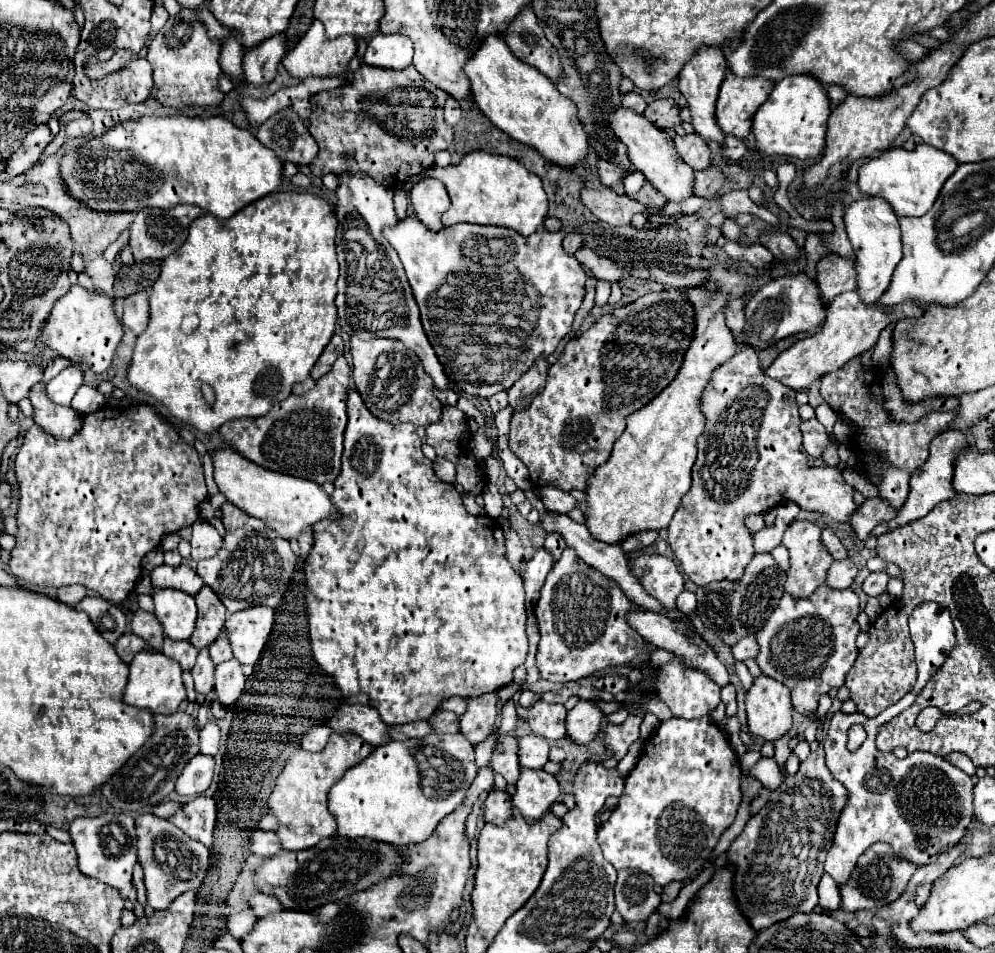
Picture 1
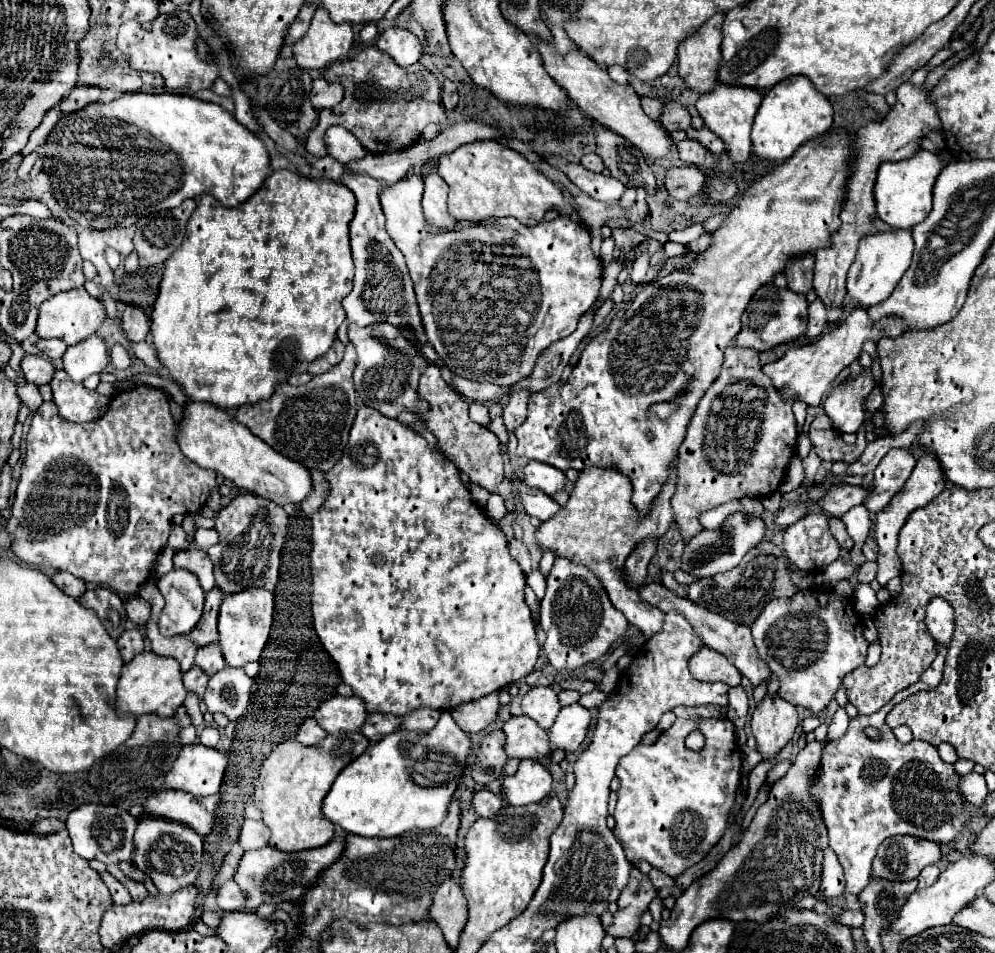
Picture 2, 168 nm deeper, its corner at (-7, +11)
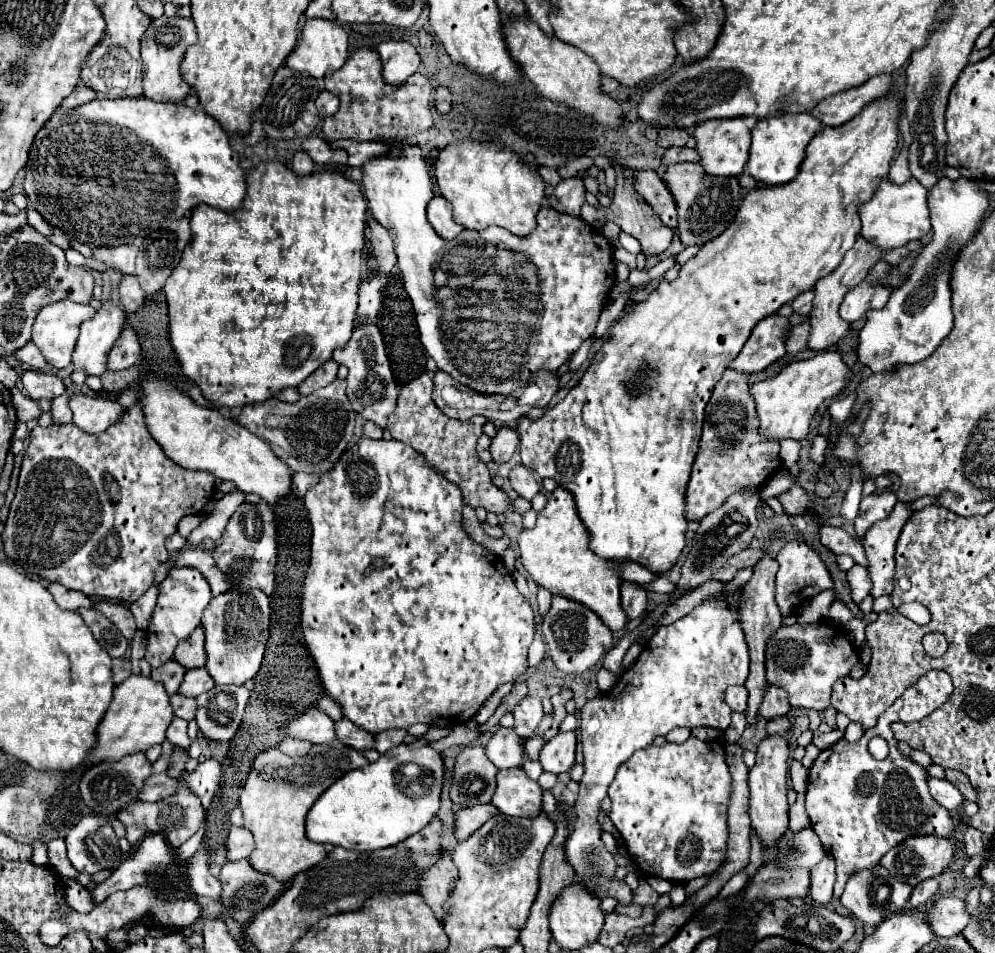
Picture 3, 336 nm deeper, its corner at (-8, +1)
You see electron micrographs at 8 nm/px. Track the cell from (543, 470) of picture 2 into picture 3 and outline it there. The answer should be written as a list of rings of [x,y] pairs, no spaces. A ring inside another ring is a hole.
[[[510,470],[508,480],[510,480],[510,486],[512,486],[522,498],[532,500],[532,498],[540,492],[540,484],[538,484],[538,480],[534,478],[534,474],[532,474],[530,470]]]

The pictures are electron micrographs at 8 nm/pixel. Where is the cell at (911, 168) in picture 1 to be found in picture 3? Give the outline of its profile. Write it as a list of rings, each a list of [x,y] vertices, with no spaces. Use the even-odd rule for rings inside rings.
[[[914,178],[902,186],[882,180],[876,194],[858,208],[858,216],[862,222],[860,236],[882,250],[906,246],[912,240],[924,238],[932,230],[926,206],[926,188],[920,186],[920,182],[914,182]]]

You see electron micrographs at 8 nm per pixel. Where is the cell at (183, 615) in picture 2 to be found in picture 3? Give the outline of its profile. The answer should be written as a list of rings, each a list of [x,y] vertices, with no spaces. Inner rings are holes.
[[[176,566],[170,570],[166,580],[158,586],[158,600],[156,600],[152,622],[148,626],[148,636],[146,636],[146,656],[144,658],[148,658],[148,664],[152,668],[158,668],[164,662],[172,660],[172,650],[176,648],[176,644],[188,638],[188,634],[192,634],[192,630],[200,626],[200,616],[204,608],[208,606],[210,598],[212,598],[210,586],[196,568]]]

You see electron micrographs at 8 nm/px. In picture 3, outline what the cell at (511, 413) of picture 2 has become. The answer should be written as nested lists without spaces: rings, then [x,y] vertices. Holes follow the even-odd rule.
[[[500,428],[498,436],[490,444],[492,460],[498,464],[508,462],[512,458],[512,454],[516,452],[516,446],[518,446],[518,432],[514,432],[510,428]]]

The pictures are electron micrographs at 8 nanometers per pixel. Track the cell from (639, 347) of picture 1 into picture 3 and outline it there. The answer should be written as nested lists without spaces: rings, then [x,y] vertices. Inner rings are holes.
[[[888,92],[882,98],[876,98],[872,104],[866,104],[860,114],[856,114],[852,120],[848,120],[846,124],[838,126],[838,128],[822,128],[808,144],[806,148],[806,158],[800,166],[800,174],[792,180],[790,186],[766,186],[766,188],[758,188],[754,192],[750,192],[744,202],[740,204],[740,210],[736,214],[736,222],[732,222],[732,226],[728,226],[728,230],[724,230],[724,234],[720,234],[720,238],[714,238],[712,242],[706,242],[700,252],[688,260],[682,268],[680,274],[674,282],[662,282],[646,300],[638,302],[632,310],[624,312],[622,318],[610,328],[606,342],[602,344],[600,352],[594,356],[592,364],[588,366],[588,370],[584,372],[582,380],[578,382],[578,386],[574,386],[566,398],[562,402],[558,402],[552,410],[548,410],[542,418],[538,420],[526,420],[520,418],[518,424],[518,432],[520,432],[520,458],[522,464],[526,468],[530,468],[538,478],[552,478],[558,482],[558,486],[562,486],[564,490],[568,490],[574,496],[574,504],[576,510],[580,514],[580,520],[588,532],[588,548],[600,556],[600,558],[608,558],[608,560],[630,560],[630,562],[638,562],[640,566],[648,568],[652,574],[662,574],[672,570],[672,566],[678,562],[680,552],[686,546],[684,540],[684,532],[688,528],[688,520],[686,520],[686,488],[688,488],[688,480],[690,480],[690,472],[692,472],[692,464],[698,452],[698,442],[702,436],[702,422],[704,422],[704,408],[712,396],[712,390],[716,386],[716,382],[720,380],[720,374],[728,368],[728,364],[738,356],[738,352],[742,350],[742,346],[746,344],[752,328],[764,320],[770,314],[776,314],[780,306],[792,302],[800,292],[806,290],[814,290],[814,284],[828,276],[830,272],[836,270],[836,266],[842,262],[844,254],[850,250],[850,246],[856,242],[858,234],[860,234],[860,220],[858,220],[858,206],[868,202],[868,198],[872,198],[872,194],[878,190],[878,184],[882,178],[888,176],[888,168],[890,162],[894,160],[898,142],[900,142],[900,134],[898,134],[898,120],[900,114],[904,110],[904,102],[894,96],[894,92]]]

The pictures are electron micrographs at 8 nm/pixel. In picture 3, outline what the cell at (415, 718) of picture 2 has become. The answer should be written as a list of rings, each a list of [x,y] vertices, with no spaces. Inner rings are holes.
[[[386,730],[386,732],[380,732],[380,734],[374,734],[374,740],[376,740],[374,750],[378,754],[384,754],[386,750],[398,746],[404,740],[404,736],[406,736],[406,730]]]

